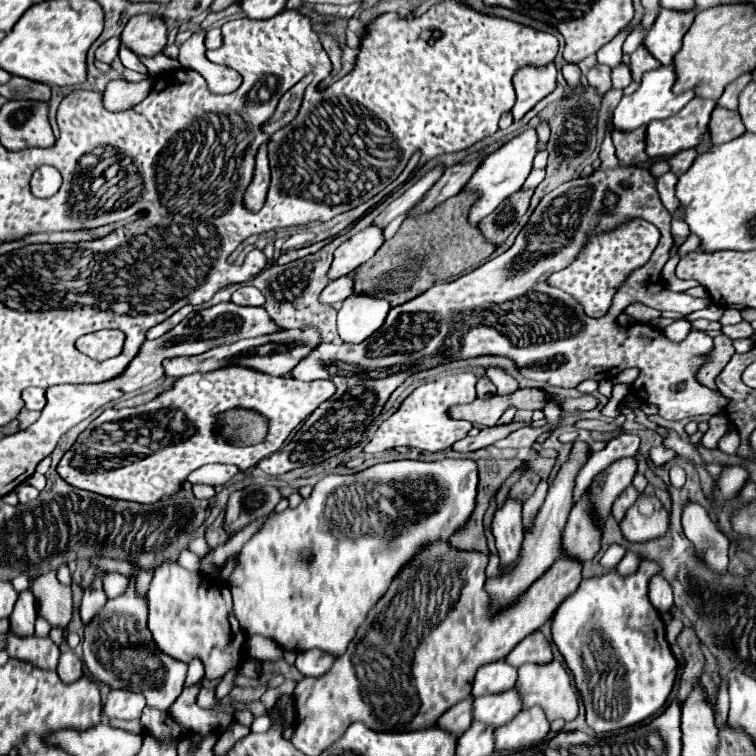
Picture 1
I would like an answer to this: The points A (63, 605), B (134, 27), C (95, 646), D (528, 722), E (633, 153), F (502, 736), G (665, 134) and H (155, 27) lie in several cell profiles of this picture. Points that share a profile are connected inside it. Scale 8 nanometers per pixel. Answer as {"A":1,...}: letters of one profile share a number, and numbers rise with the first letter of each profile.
{"A":1,"B":2,"C":3,"D":4,"E":5,"F":4,"G":6,"H":2}

